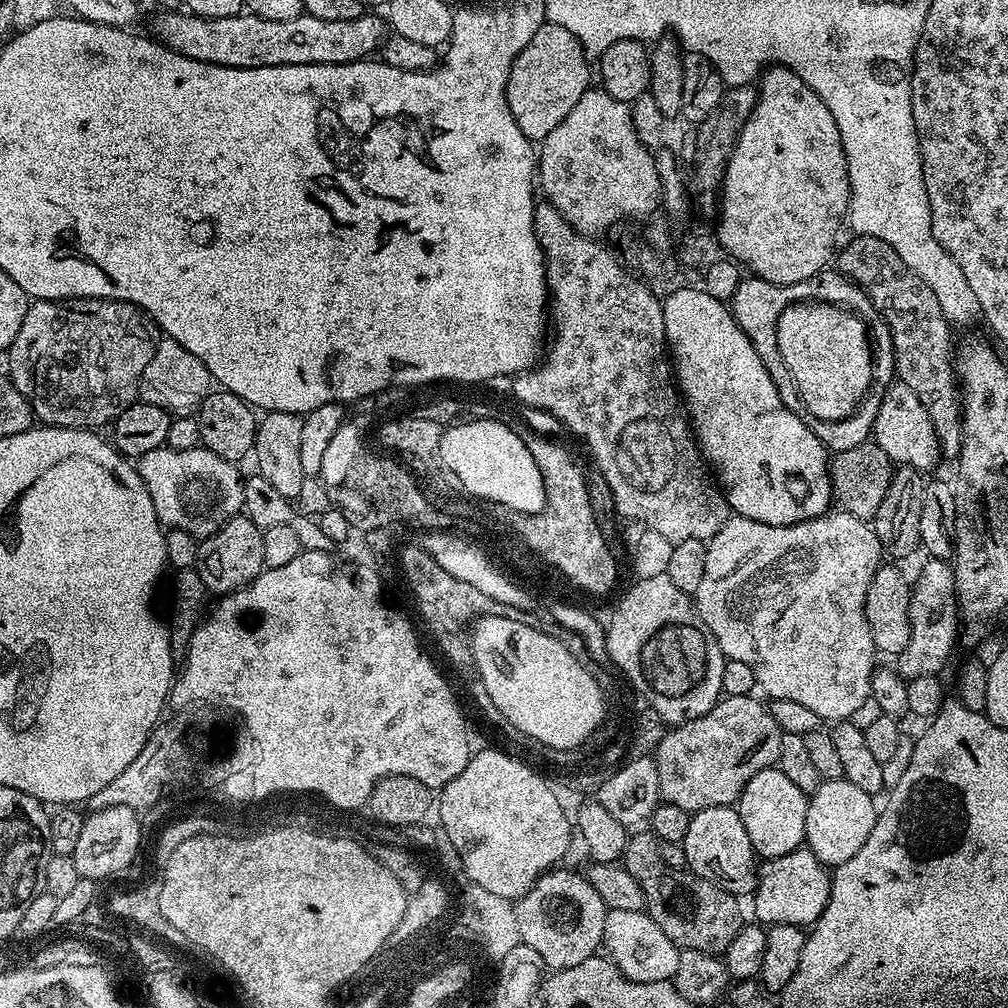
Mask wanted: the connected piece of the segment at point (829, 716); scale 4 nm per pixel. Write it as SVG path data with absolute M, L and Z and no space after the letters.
M829 510L822 516L815 516L813 520L798 522L790 526L770 526L766 522L754 522L745 516L733 515L729 518L722 530L714 534L712 539L707 541L706 570L702 573L702 582L698 582L698 590L694 593L696 613L706 622L710 634L718 642L722 654L734 662L746 662L756 675L756 683L761 689L769 692L772 700L790 698L790 702L798 702L814 710L814 714L820 716L824 722L839 722L855 717L855 712L865 703L869 703L872 691L870 682L872 673L878 667L878 653L874 646L874 638L870 634L870 626L866 622L866 590L870 586L870 578L882 567L882 549L876 532L872 529L871 523L866 520L854 518L854 514L843 510Z

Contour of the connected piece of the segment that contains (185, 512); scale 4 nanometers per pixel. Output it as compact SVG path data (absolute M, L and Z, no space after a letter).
M167 446L155 448L154 450L147 452L145 456L139 457L138 460L138 471L140 477L143 478L143 480L146 482L146 486L150 490L150 502L154 502L154 510L158 514L161 525L163 525L165 529L177 528L178 530L186 530L186 534L190 534L191 536L197 538L214 535L219 528L226 523L227 520L241 515L244 507L244 480L242 479L242 475L240 476L239 470L236 468L239 467L237 467L233 461L227 460L226 458L218 458L218 454L214 454L208 448L203 446L188 450L176 450Z

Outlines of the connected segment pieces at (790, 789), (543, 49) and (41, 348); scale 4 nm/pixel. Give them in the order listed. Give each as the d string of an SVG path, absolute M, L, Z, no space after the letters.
M773 766L754 774L754 778L746 782L734 807L742 818L742 826L746 826L746 835L750 837L750 846L754 846L757 857L773 860L804 844L808 796L798 790L780 768Z
M544 23L538 34L534 34L534 38L526 42L522 54L518 54L510 70L506 86L506 102L510 106L510 114L514 114L514 122L518 122L518 130L522 130L522 134L526 134L528 140L533 142L544 140L546 134L550 134L550 130L554 130L554 126L558 126L558 122L562 122L562 118L566 118L566 114L574 110L578 98L582 98L582 94L590 87L588 64L590 64L589 57L584 55L584 48L578 42L578 38L574 38L570 30L565 30L557 24Z
M32 300L26 310L26 318L22 318L22 330L14 338L12 347L6 353L8 365L6 371L12 384L32 403L32 415L41 425L54 428L86 428L100 430L100 427L111 425L131 404L137 403L140 395L140 379L142 370L146 370L150 358L154 358L154 350L162 339L160 327L138 306L121 300Z

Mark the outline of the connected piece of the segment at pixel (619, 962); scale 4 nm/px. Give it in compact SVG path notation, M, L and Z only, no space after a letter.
M634 910L609 911L602 948L611 967L619 975L643 984L659 980L671 981L678 970L678 958L681 954L681 949L674 942L670 942L666 934L662 934L662 926L658 926L658 922L654 922L647 911Z

